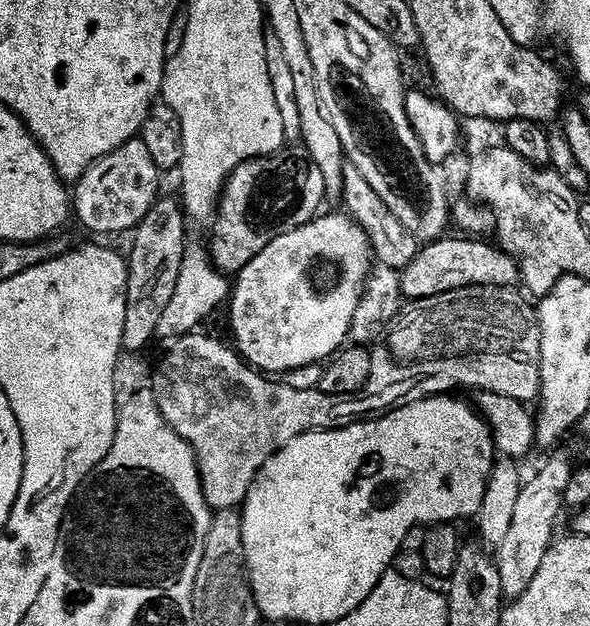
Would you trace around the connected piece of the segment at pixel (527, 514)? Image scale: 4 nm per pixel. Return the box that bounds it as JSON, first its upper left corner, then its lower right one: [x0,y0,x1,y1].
[494,449,574,600]

